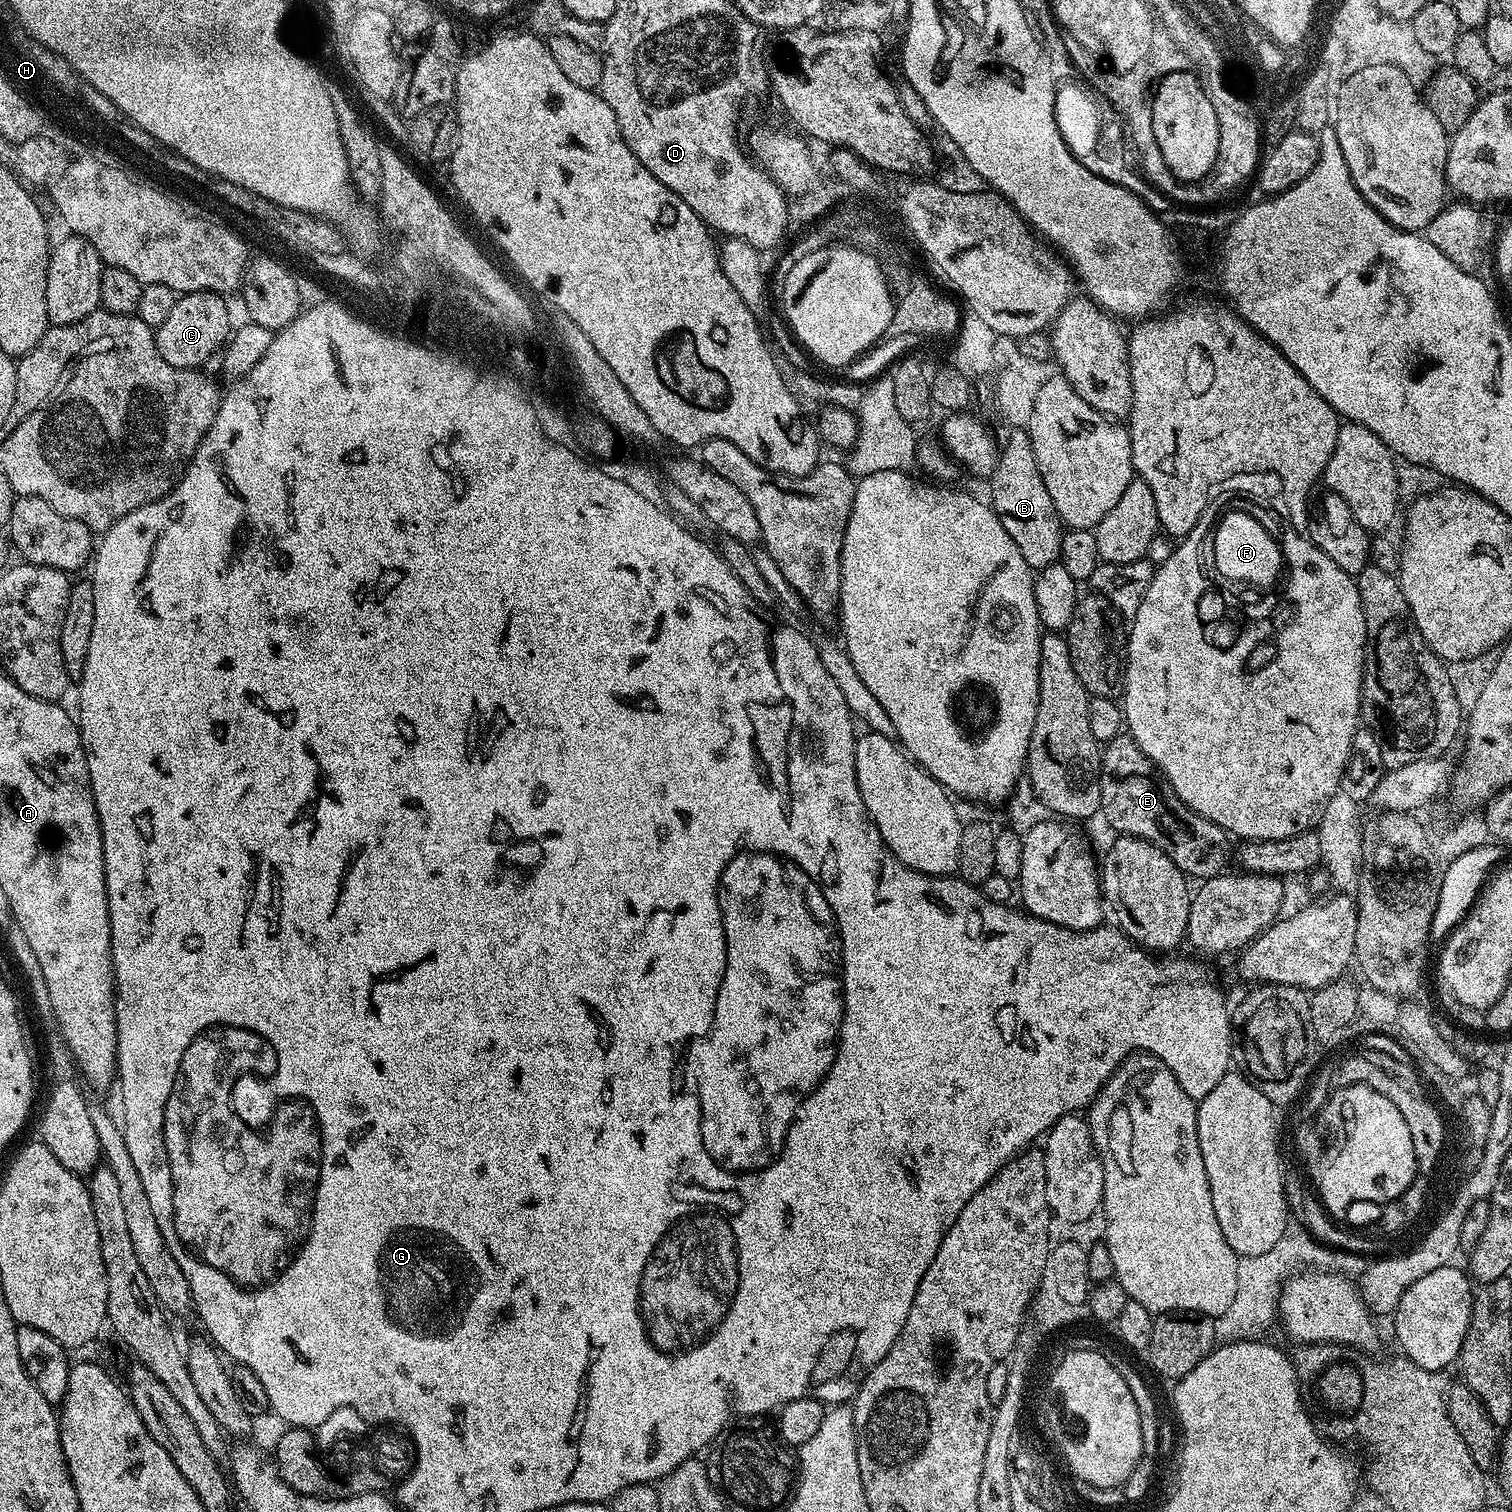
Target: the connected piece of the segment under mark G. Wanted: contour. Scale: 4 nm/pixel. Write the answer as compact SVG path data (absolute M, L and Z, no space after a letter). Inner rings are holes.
M400 1224L400 1228L392 1228L384 1236L380 1252L376 1252L376 1284L380 1284L384 1316L388 1316L392 1328L400 1328L408 1336L420 1336L420 1340L452 1340L464 1328L464 1320L472 1312L472 1300L480 1292L480 1268L476 1268L476 1260L468 1256L468 1248L456 1236L448 1236L440 1228L428 1228L428 1224Z

